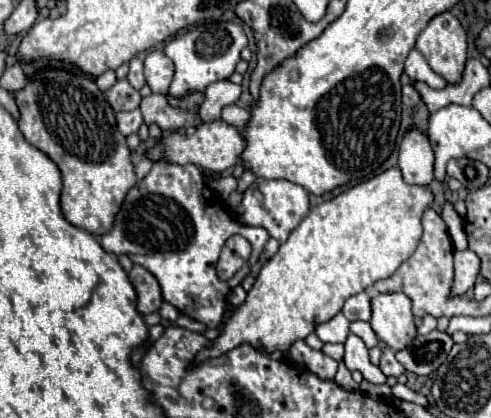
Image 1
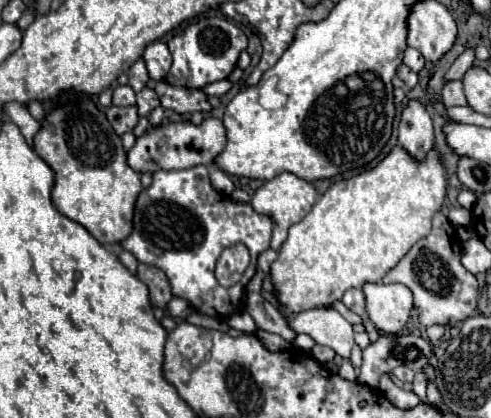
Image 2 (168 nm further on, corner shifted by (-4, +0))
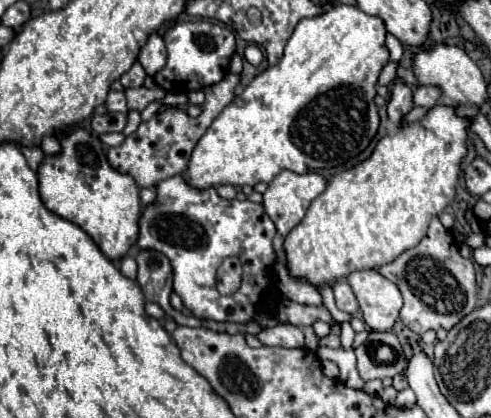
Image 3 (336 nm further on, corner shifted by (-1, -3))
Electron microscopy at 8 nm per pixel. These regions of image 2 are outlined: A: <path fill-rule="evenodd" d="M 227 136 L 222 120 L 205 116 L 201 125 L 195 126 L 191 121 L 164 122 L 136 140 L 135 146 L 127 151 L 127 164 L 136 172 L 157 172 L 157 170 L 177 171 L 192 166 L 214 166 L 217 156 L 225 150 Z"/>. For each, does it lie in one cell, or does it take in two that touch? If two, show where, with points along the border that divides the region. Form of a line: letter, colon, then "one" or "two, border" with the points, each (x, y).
A: one

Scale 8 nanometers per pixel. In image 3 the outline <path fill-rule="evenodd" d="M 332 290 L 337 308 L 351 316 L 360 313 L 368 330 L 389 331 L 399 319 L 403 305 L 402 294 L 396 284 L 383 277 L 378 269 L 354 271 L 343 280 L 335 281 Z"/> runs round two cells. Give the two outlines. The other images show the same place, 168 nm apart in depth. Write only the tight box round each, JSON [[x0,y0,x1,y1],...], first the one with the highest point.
[[344,269,403,332],[332,279,360,316]]

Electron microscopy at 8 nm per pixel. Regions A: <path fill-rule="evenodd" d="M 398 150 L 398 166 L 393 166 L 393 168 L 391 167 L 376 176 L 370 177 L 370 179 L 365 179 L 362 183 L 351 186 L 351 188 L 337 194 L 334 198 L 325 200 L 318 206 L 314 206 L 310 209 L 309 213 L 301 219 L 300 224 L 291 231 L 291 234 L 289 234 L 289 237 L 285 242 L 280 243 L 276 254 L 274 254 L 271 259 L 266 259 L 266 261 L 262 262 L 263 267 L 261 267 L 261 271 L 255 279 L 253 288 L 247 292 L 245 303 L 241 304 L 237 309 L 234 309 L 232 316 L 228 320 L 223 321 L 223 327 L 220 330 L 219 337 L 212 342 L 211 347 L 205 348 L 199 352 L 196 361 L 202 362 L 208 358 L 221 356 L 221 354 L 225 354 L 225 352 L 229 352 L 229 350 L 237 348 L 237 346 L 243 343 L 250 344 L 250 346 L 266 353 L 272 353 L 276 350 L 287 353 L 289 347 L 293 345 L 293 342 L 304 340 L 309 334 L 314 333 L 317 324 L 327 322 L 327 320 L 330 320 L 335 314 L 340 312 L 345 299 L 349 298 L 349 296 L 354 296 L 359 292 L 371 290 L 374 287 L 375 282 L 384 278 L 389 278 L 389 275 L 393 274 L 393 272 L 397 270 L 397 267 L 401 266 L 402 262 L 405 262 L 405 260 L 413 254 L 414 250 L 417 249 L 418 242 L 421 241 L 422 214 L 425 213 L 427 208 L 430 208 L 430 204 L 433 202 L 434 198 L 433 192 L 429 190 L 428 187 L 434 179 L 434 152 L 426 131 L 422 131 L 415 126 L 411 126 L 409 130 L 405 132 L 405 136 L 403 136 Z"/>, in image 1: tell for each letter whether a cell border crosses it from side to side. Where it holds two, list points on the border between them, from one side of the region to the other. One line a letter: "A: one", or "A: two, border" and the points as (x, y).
A: two, border (398, 166), (402, 177), (408, 183), (427, 186)

